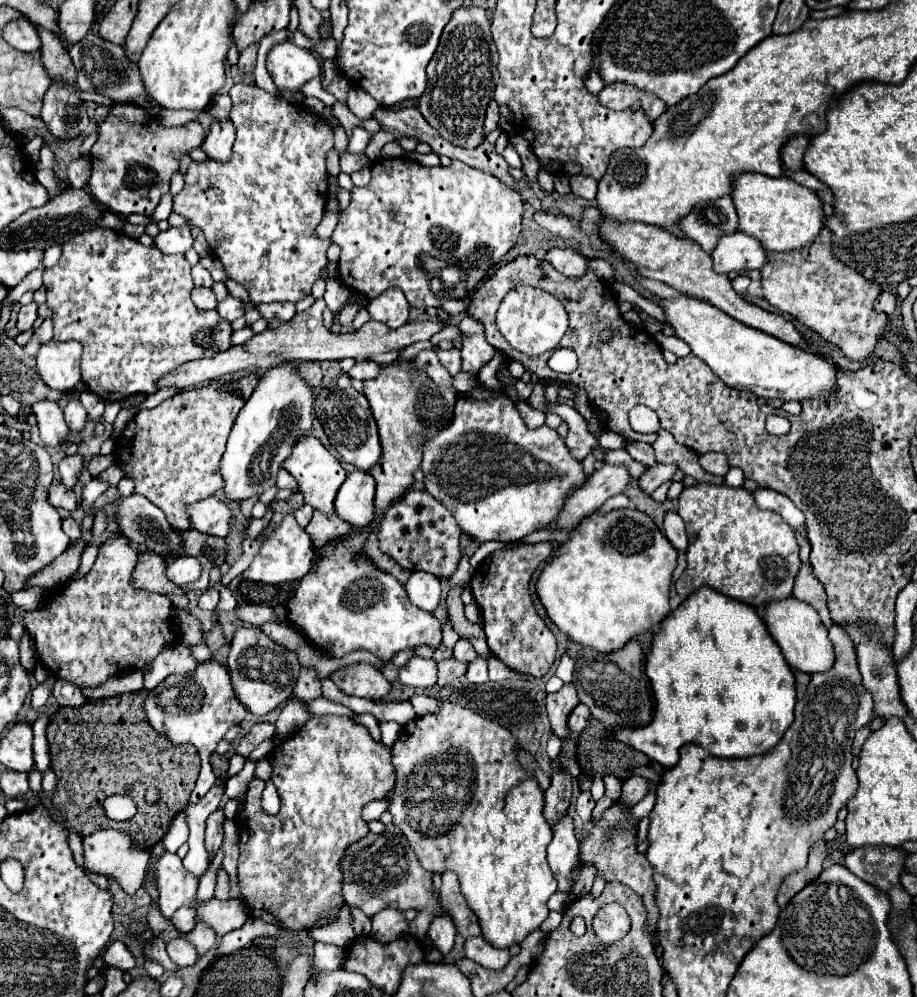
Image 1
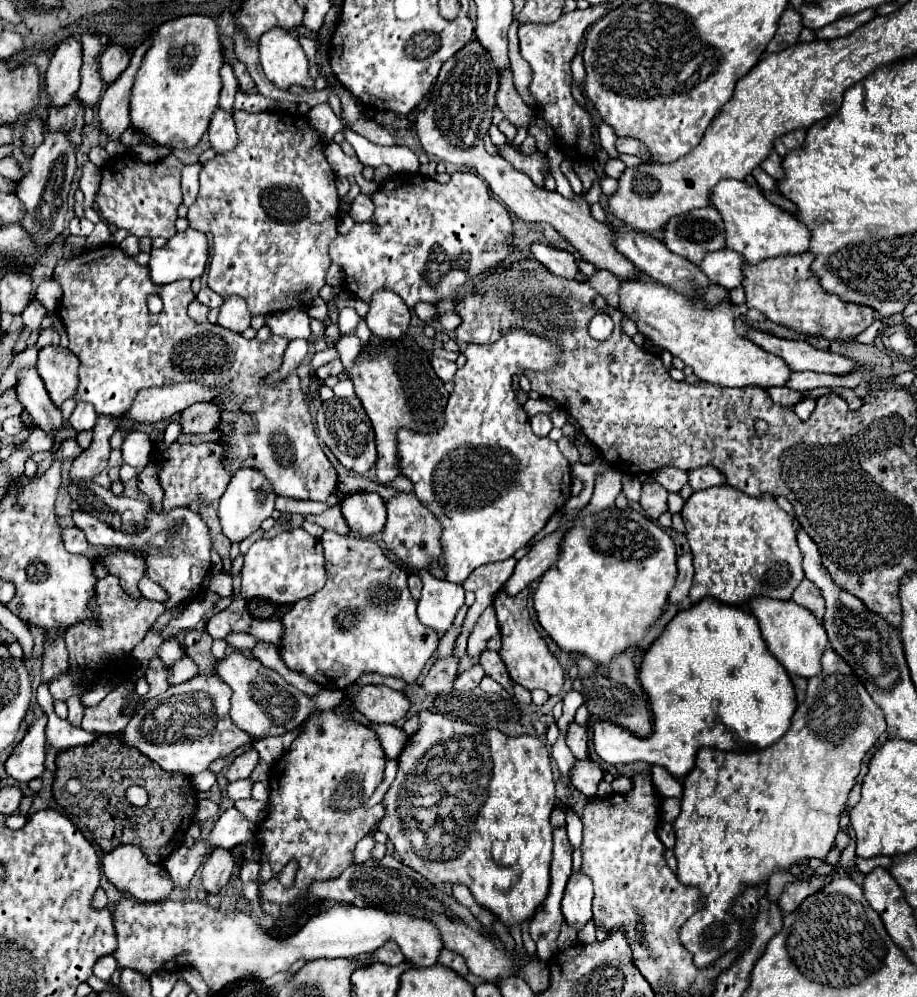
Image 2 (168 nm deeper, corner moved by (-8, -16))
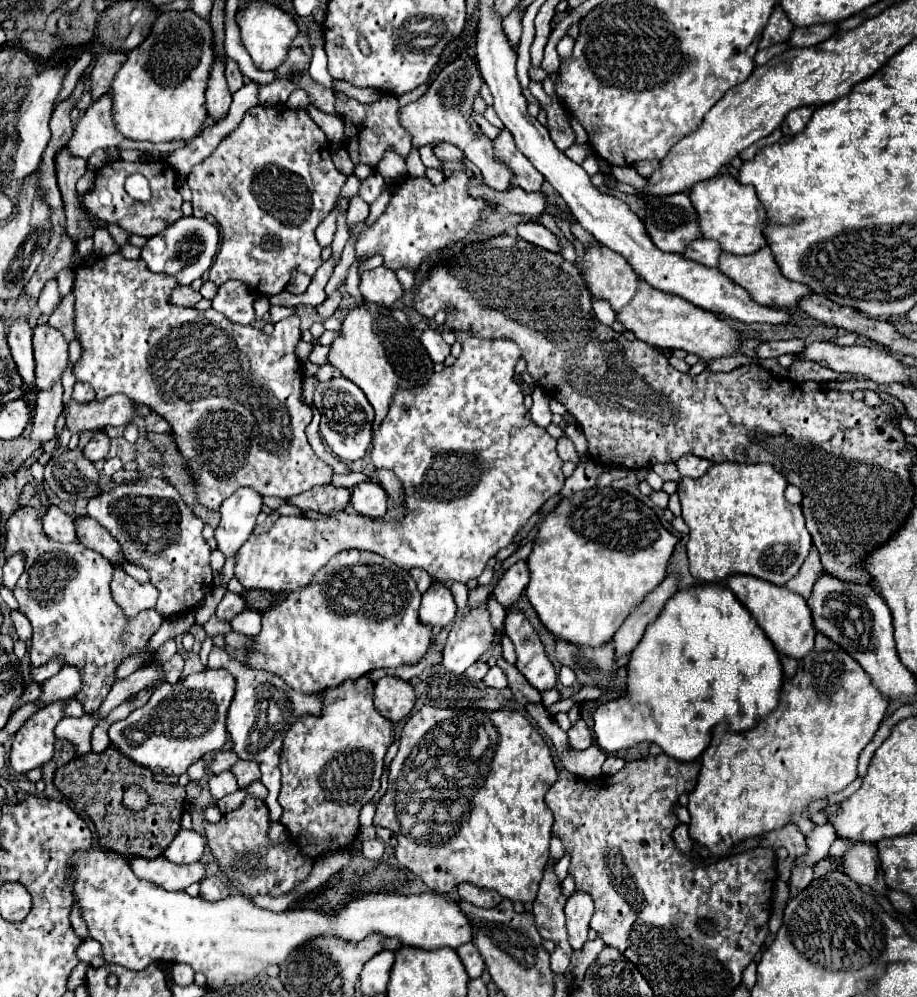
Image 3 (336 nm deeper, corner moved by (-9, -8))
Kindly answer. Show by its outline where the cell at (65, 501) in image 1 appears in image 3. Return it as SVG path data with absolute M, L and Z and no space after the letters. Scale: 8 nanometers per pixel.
M138 478L132 484L120 484L114 486L88 502L88 516L94 518L102 528L106 528L120 544L124 558L130 564L142 566L150 574L150 582L160 590L156 612L164 618L180 614L184 610L192 610L208 596L208 592L214 586L212 580L212 568L208 564L210 558L210 548L206 540L202 538L202 528L204 522L188 508L182 500L182 496L164 480L164 478Z

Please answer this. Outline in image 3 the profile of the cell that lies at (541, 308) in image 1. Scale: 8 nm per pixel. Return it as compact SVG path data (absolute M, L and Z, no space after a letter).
M468 338L462 344L462 352L456 358L456 362L452 366L446 366L440 374L430 376L428 384L422 386L414 386L412 390L398 390L392 396L390 402L390 410L386 414L386 418L382 420L380 428L372 434L372 450L371 459L377 468L390 468L394 470L394 474L398 476L398 480L402 482L404 494L406 494L406 510L402 520L394 520L394 522L378 522L378 520L370 520L370 518L360 516L356 512L326 512L322 514L322 518L304 518L304 516L280 516L274 526L260 536L250 536L246 540L246 544L238 550L236 554L236 564L234 564L234 576L238 578L238 582L246 588L262 588L262 590L274 590L274 592L294 592L300 590L302 586L306 586L310 582L310 578L316 574L316 570L320 570L320 566L324 566L336 552L348 550L348 548L356 548L356 550L370 550L376 554L382 554L384 558L392 560L394 564L398 564L400 568L422 568L426 570L434 580L458 580L458 582L468 582L472 578L478 578L482 574L482 570L486 568L488 560L500 550L512 544L514 534L518 532L520 526L524 526L524 522L554 494L558 494L564 486L564 474L562 474L562 460L556 454L556 440L540 426L536 426L530 418L530 412L524 408L524 394L520 390L520 386L514 380L514 364L520 358L520 348L512 342L512 340L484 340L484 338Z

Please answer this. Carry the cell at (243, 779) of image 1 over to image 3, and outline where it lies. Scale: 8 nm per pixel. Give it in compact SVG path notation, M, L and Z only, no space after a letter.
M180 830L178 836L174 836L174 840L170 842L170 848L166 848L166 852L162 856L166 856L166 860L174 862L174 864L192 864L198 862L202 852L204 852L204 836L200 836L194 830Z

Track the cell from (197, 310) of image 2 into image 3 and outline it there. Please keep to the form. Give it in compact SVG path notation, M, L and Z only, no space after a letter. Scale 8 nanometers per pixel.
M178 286L170 294L170 304L178 304L178 306L194 306L200 300L202 300L200 292L194 292L190 286Z

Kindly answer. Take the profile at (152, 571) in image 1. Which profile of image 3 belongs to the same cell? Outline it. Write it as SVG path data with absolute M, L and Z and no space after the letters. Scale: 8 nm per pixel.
M76 516L74 518L74 524L76 524L78 542L82 542L84 546L88 546L92 550L102 552L102 556L106 556L112 562L116 562L122 556L120 544L110 536L110 532L106 532L90 516Z

